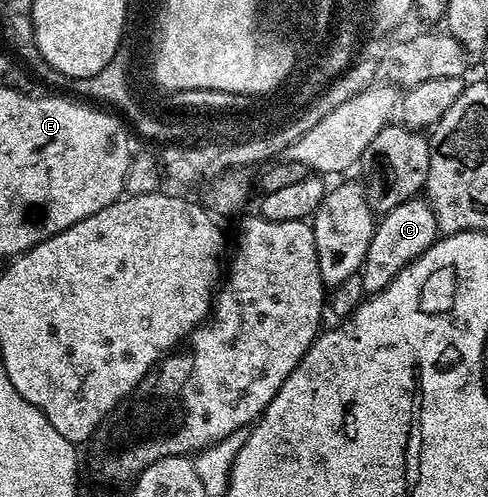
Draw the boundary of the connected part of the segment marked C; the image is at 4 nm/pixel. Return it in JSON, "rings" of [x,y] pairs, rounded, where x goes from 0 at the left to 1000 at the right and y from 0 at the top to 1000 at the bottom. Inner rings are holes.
{"rings":[[[850,398],[811,414],[768,449],[762,487],[738,541],[742,586],[750,592],[781,588],[803,559],[820,551],[861,511],[869,511],[900,481],[898,449],[871,400]]]}

